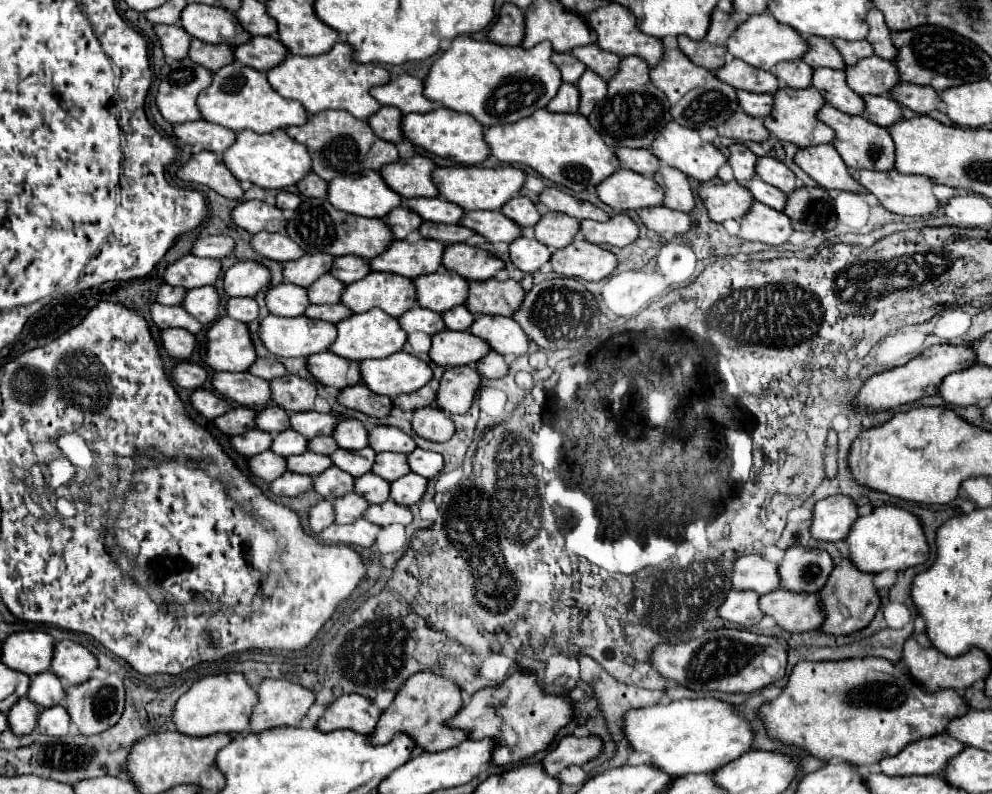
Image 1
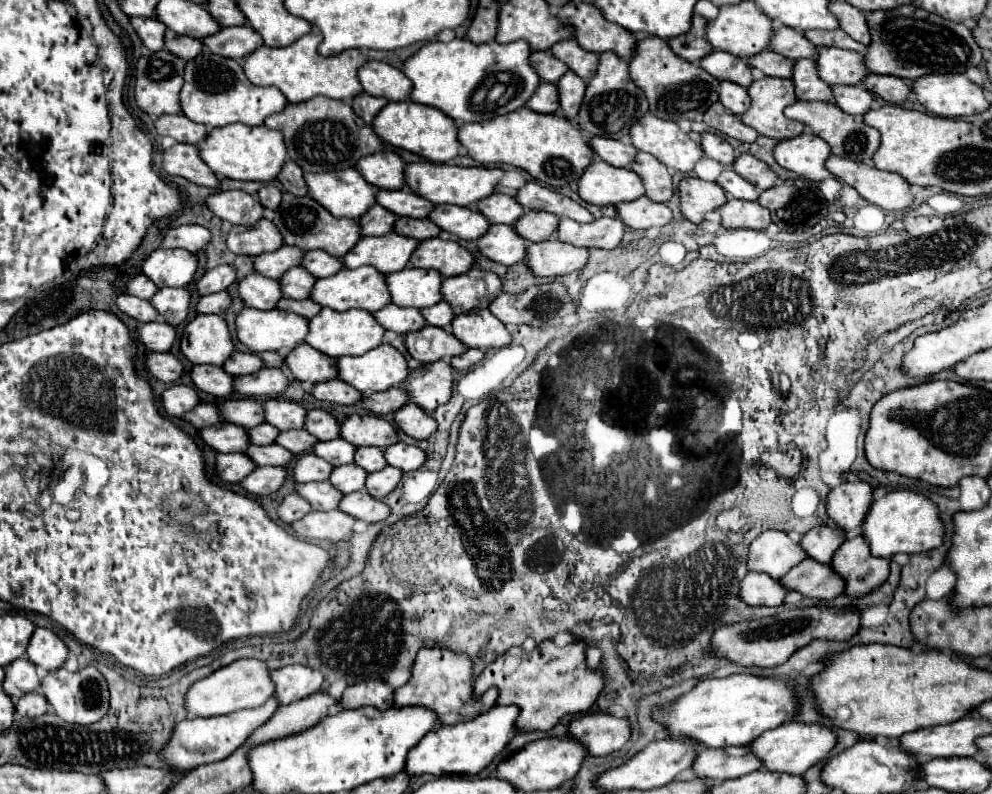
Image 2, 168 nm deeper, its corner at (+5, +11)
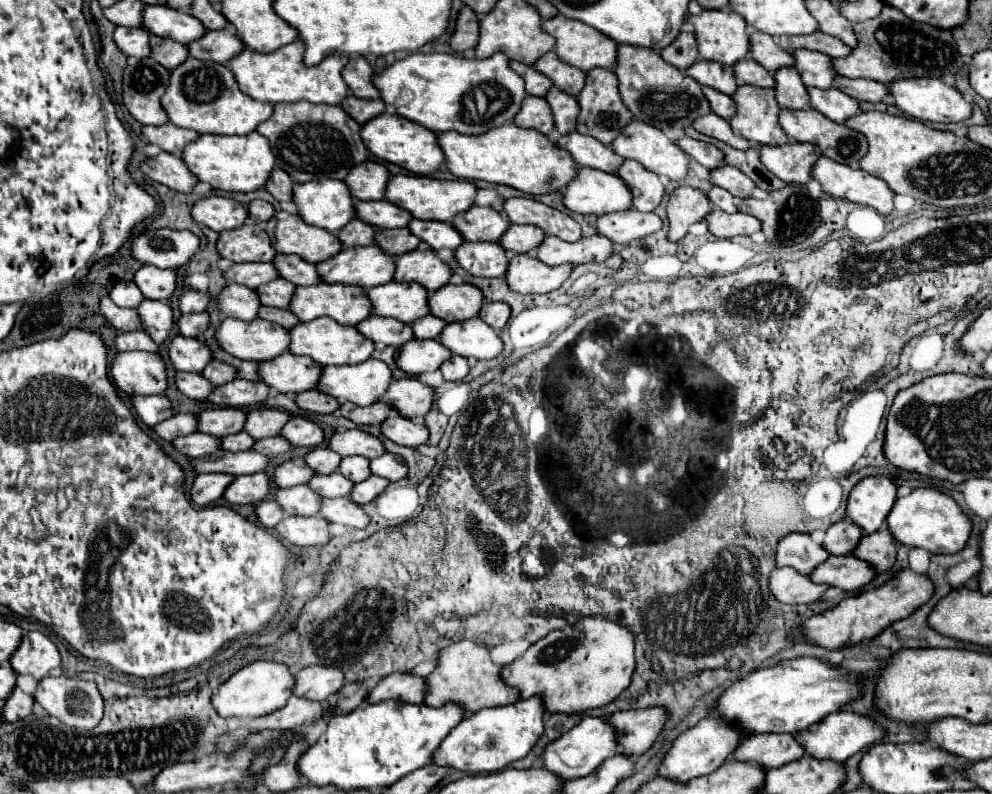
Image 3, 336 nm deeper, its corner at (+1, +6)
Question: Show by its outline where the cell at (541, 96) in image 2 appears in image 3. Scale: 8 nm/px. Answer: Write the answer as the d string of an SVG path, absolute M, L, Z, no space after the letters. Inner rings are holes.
M531 95L525 97L521 111L513 119L513 123L523 129L537 129L539 133L545 135L553 131L553 115L549 111L547 101L541 97L531 97Z

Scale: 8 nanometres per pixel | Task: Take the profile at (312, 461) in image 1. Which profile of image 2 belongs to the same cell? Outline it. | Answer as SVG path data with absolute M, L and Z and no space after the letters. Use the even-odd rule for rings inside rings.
M269 444L269 446L249 446L247 456L257 464L257 466L287 466L295 454L289 452L287 448L281 448L279 444Z

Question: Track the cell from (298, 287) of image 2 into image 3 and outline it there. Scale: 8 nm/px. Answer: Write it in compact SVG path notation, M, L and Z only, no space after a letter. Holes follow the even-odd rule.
M277 279L277 281L269 281L269 285L259 285L259 289L255 289L259 295L261 305L269 305L269 307L289 307L291 295L295 291L295 285L285 281L285 279Z

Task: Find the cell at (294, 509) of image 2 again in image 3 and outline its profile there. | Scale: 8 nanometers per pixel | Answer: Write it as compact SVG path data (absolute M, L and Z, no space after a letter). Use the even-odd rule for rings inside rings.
M267 499L255 507L255 517L263 527L275 527L283 519L283 509L273 499Z

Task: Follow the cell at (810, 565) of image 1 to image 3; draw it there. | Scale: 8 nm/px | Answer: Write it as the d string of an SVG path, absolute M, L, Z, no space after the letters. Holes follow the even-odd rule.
M841 519L827 529L823 547L831 555L845 555L857 547L857 541L861 539L861 535L863 533L861 533L859 525L853 525L853 521L849 521L849 519Z

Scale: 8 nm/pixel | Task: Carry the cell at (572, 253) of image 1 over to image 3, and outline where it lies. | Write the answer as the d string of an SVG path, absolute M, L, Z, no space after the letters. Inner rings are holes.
M509 255L509 267L505 273L505 281L509 289L523 295L543 295L561 287L561 283L569 277L571 265L549 267L535 257L529 255Z

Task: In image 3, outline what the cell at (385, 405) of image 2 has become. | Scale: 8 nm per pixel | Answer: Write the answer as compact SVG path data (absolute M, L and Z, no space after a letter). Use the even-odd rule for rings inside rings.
M341 403L337 413L345 419L351 419L357 425L379 425L387 419L391 407L387 403L373 403L367 407L357 407L353 403Z

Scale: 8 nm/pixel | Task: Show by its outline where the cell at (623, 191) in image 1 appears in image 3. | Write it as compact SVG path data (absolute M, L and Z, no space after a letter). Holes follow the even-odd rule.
M579 167L575 179L563 191L563 205L573 213L605 215L631 207L631 193L621 177Z

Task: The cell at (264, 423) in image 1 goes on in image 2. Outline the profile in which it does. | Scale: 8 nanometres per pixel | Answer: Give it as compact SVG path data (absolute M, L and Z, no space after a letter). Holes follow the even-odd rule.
M249 398L225 400L219 408L221 408L225 422L233 422L233 424L239 424L245 428L253 428L253 426L265 422L263 404L259 400L249 400Z

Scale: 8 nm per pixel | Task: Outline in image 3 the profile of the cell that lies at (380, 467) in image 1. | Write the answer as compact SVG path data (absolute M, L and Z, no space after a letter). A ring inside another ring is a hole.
M345 457L337 469L341 475L349 477L353 483L365 481L371 473L369 473L369 459L365 457Z

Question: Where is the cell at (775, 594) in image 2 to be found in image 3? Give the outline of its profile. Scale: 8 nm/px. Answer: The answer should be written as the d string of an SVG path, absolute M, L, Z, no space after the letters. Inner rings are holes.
M781 567L771 573L771 593L783 603L813 603L819 601L829 585L813 583L809 575L797 573L797 569Z

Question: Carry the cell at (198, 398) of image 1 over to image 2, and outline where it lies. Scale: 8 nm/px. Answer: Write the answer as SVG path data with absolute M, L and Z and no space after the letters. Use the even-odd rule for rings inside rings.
M171 386L169 390L165 390L161 402L167 414L183 416L185 412L193 410L201 402L201 398L193 386Z

